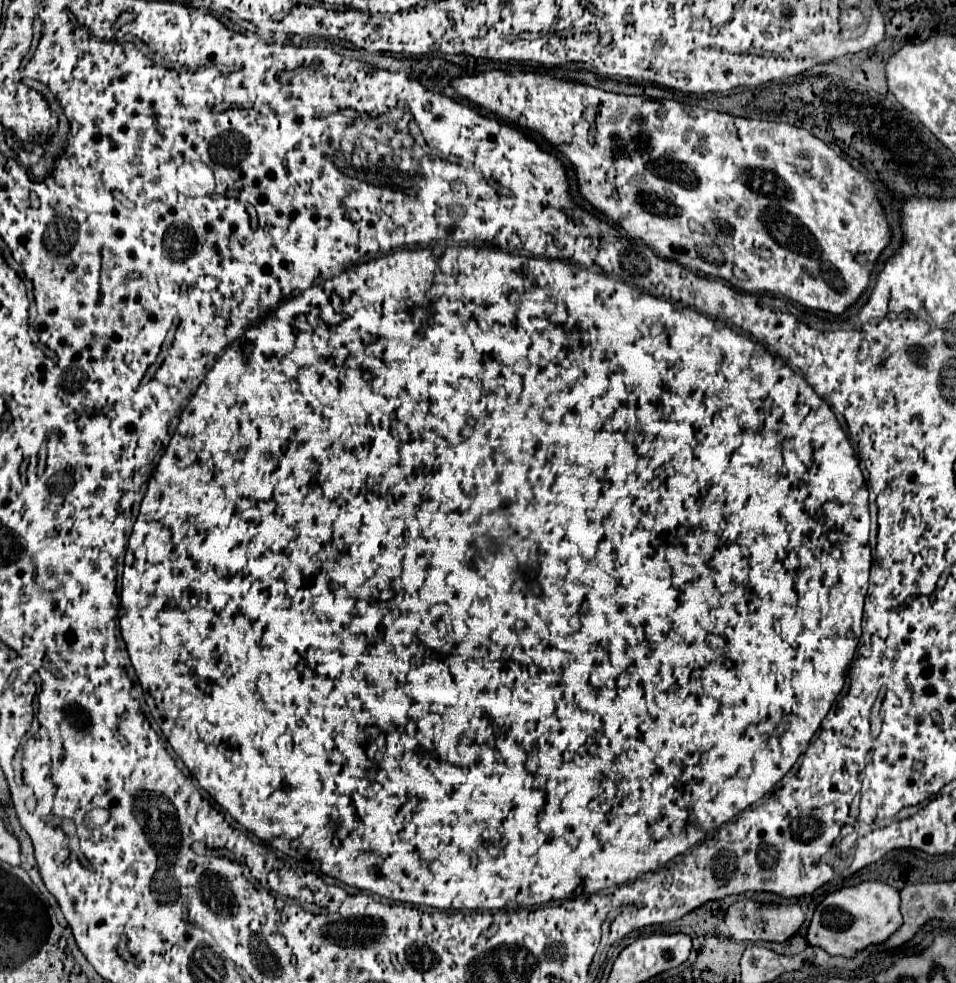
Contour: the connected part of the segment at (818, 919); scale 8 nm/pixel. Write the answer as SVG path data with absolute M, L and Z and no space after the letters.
M864 881L856 887L844 887L840 891L830 893L814 911L812 923L808 927L808 943L822 947L832 957L854 957L858 951L866 949L868 945L880 945L888 941L888 937L900 927L902 913L900 913L900 895L894 887L880 883L880 881Z

